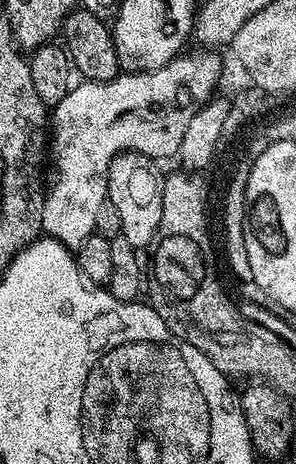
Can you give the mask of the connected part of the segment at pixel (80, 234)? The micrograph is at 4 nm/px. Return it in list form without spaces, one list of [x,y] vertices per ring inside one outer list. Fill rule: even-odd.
[[[196,49],[193,55],[189,53],[181,53],[176,58],[170,60],[162,69],[154,69],[153,71],[133,71],[131,73],[121,73],[115,79],[106,81],[105,83],[90,83],[80,81],[73,86],[71,91],[66,93],[66,97],[62,97],[62,101],[58,101],[58,105],[50,115],[50,167],[56,172],[51,172],[50,186],[47,188],[44,197],[44,208],[42,209],[42,225],[44,226],[43,234],[49,239],[56,239],[59,243],[64,244],[69,249],[79,249],[86,241],[86,237],[93,235],[98,221],[98,209],[106,202],[108,198],[108,170],[113,159],[117,155],[126,151],[137,151],[139,155],[149,155],[151,159],[163,161],[177,154],[179,147],[182,145],[182,137],[185,136],[186,129],[189,128],[190,121],[194,115],[198,113],[203,106],[206,106],[217,94],[216,86],[220,83],[220,59],[215,50],[212,49]]]

